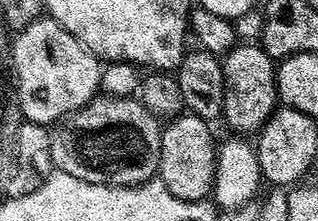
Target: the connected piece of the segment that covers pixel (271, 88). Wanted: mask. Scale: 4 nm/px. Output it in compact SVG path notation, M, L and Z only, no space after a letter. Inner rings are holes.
M237 44L222 58L224 64L224 113L230 131L240 136L255 135L278 109L274 59L258 44Z

